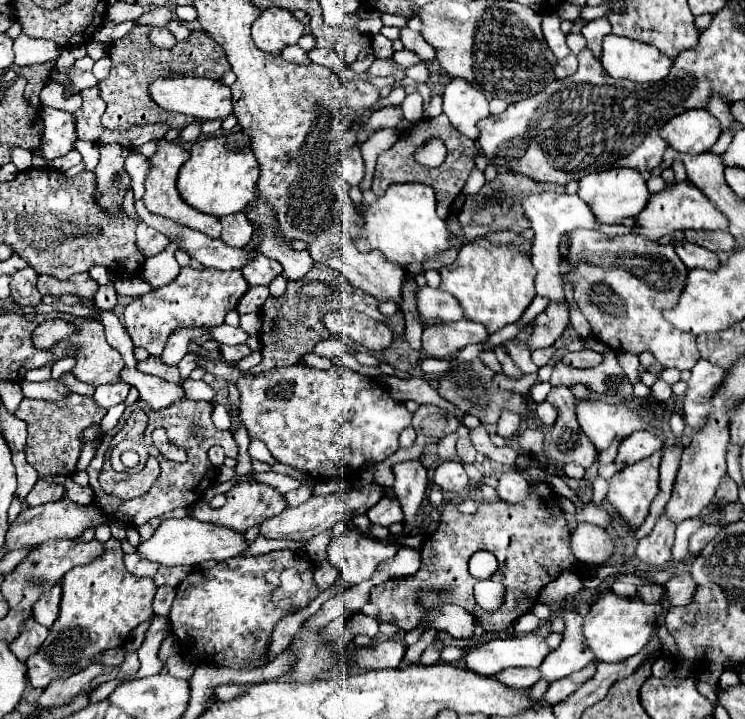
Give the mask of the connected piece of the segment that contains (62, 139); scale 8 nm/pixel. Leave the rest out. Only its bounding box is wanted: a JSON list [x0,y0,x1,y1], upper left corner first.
[41,108,77,160]

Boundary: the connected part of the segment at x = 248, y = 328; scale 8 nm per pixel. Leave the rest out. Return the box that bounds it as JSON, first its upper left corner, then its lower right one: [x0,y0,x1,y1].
[239,314,259,334]

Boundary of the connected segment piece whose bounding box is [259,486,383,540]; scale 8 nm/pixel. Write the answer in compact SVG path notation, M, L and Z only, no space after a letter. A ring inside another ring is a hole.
M367 486L367 488L361 488L361 490L351 490L347 494L311 496L305 504L301 504L297 508L285 508L281 514L261 522L259 524L259 536L273 540L311 540L315 534L331 528L333 522L349 520L355 514L365 514L371 506L375 506L379 502L381 496L383 496L383 492L377 486Z

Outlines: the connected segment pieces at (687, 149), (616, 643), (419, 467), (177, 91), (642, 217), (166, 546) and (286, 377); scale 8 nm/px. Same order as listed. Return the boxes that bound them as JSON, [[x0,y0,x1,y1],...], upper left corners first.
[[661,110,721,154],[583,590,661,662],[393,460,427,522],[149,78,233,120],[637,182,729,240],[137,516,245,566],[195,354,413,479]]

